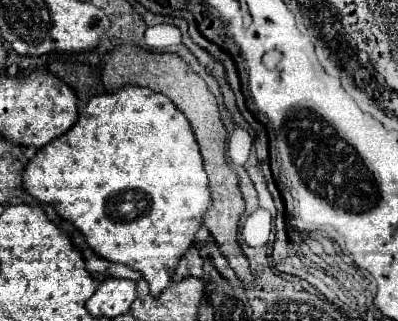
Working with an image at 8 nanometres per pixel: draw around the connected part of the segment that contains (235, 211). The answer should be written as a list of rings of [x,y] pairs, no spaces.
[[[125,43],[115,47],[103,63],[103,85],[107,91],[117,91],[123,85],[141,85],[149,87],[165,97],[169,97],[175,107],[189,119],[195,137],[199,137],[201,155],[205,161],[205,171],[209,175],[209,189],[213,197],[213,205],[205,213],[205,227],[209,229],[211,237],[217,241],[221,253],[227,257],[229,265],[237,273],[239,281],[243,285],[255,285],[259,279],[253,275],[249,267],[249,259],[241,253],[241,245],[237,241],[239,233],[239,219],[245,213],[245,201],[239,191],[239,177],[233,171],[233,167],[225,161],[225,141],[227,131],[219,117],[219,107],[215,95],[209,91],[207,83],[175,53],[153,53],[147,49],[141,49],[137,45]]]

